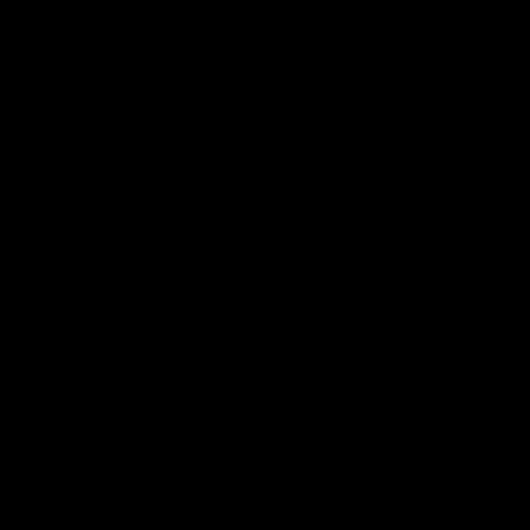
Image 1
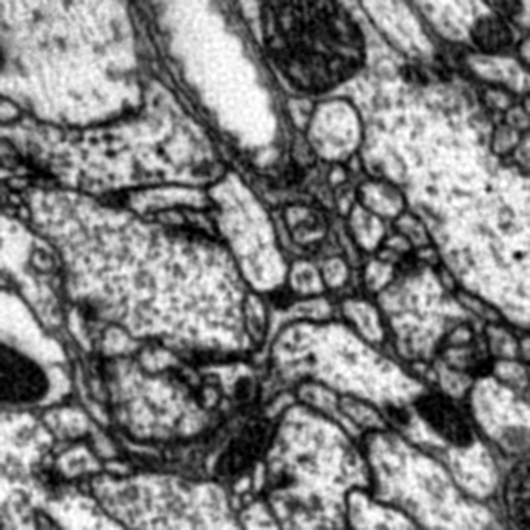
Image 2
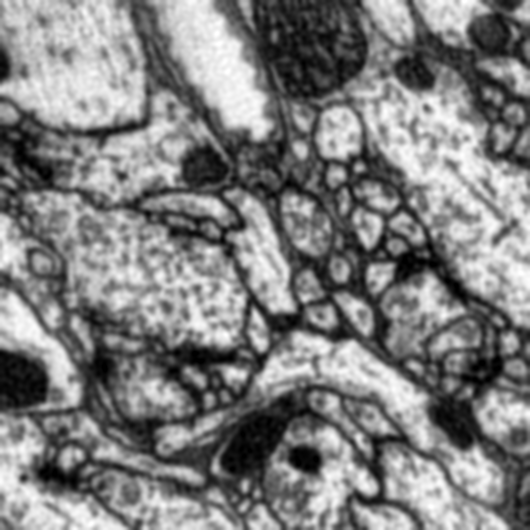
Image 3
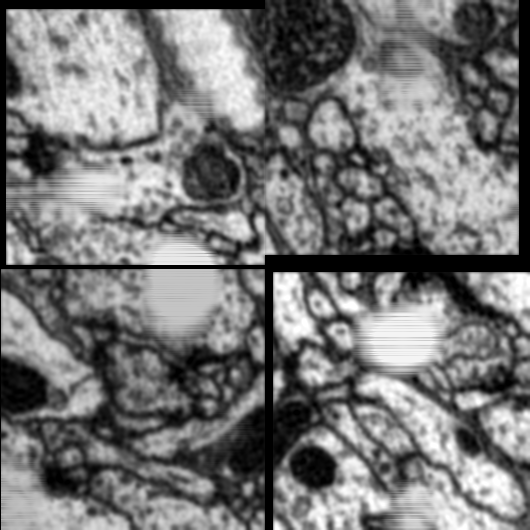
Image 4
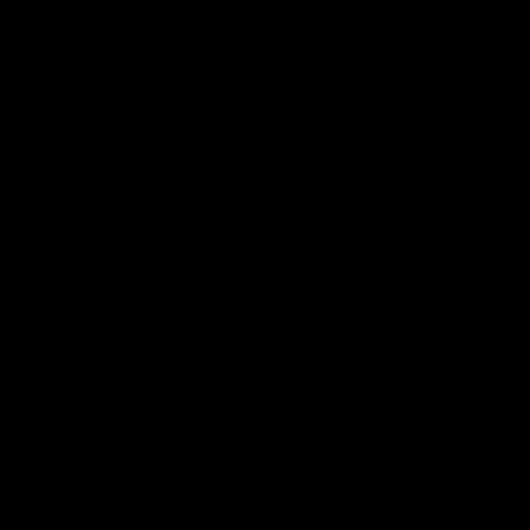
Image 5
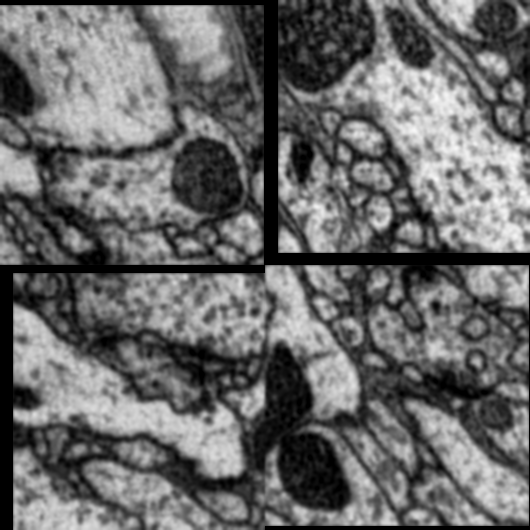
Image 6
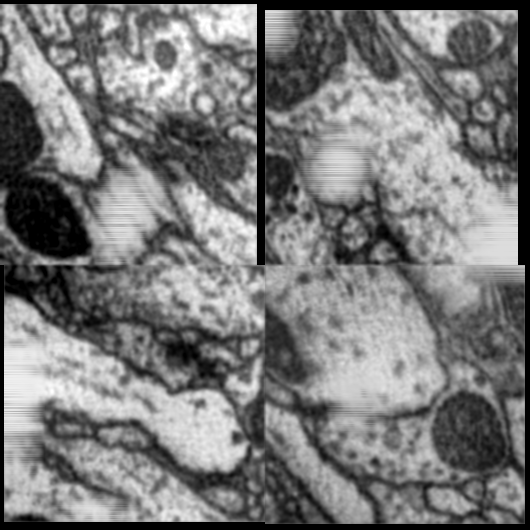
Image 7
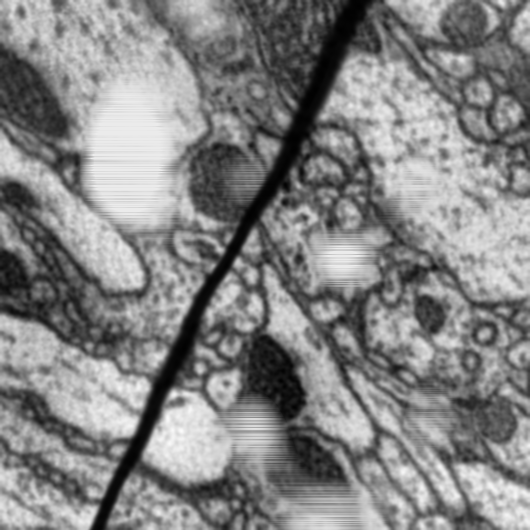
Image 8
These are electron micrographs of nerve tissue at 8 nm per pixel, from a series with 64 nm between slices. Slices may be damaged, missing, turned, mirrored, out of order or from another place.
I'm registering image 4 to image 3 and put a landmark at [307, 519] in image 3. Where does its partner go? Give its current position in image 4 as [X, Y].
[314, 525]

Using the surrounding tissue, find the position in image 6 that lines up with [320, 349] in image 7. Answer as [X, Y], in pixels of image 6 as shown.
[60, 96]

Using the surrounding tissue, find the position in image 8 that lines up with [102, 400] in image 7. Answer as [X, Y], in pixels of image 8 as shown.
[118, 418]

